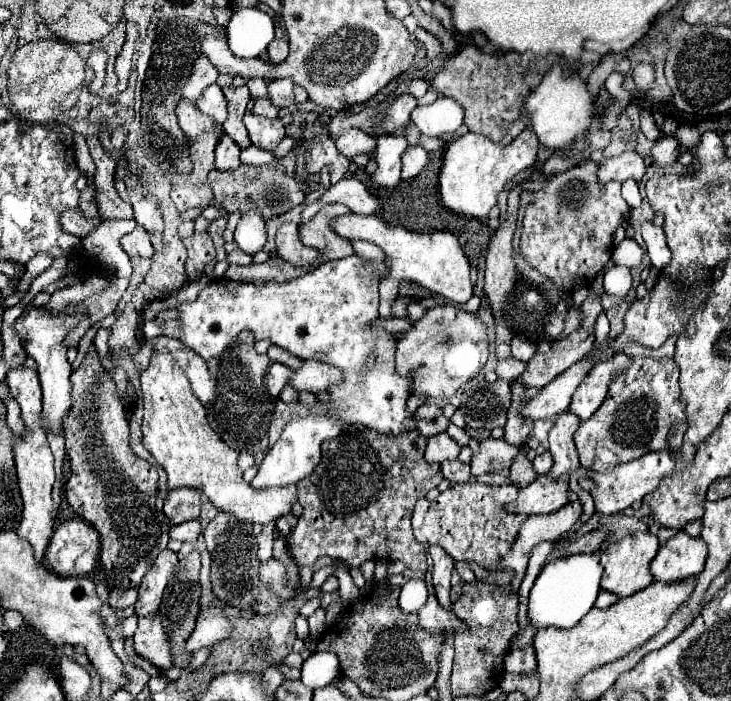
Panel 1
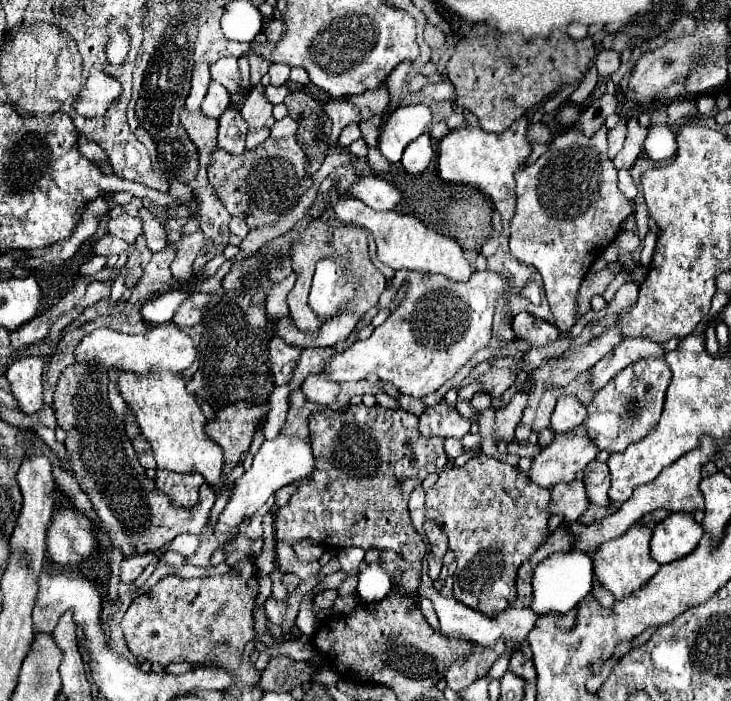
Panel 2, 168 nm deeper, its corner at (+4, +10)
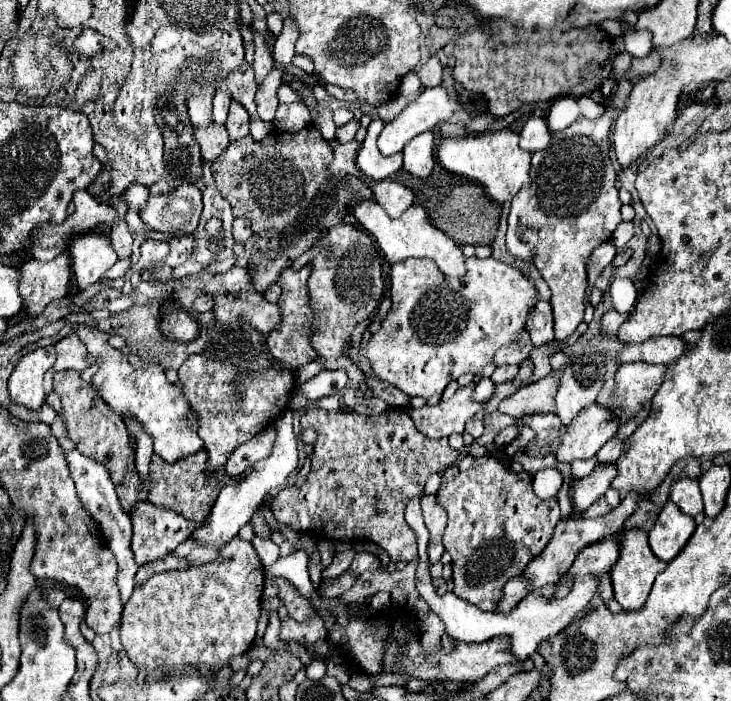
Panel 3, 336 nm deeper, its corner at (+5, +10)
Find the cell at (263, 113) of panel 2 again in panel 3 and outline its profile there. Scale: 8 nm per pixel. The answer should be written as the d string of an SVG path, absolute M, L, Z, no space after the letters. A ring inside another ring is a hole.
M274 68L264 78L264 82L258 86L258 92L256 92L256 112L258 112L258 118L262 122L272 122L274 120L274 114L276 114L276 108L278 108L276 90L278 90L280 84L282 84L282 70Z

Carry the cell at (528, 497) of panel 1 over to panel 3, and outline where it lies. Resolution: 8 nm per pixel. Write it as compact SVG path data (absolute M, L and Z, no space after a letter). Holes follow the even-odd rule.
M598 404L584 408L566 428L566 436L554 454L556 462L572 464L574 460L588 460L596 456L596 452L616 434L616 430L618 424L608 408Z

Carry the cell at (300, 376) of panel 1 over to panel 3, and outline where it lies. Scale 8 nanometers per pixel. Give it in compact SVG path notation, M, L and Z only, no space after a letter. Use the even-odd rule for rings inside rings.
M408 258L396 266L392 266L391 308L388 316L382 320L380 330L372 334L364 348L364 358L370 362L374 376L390 382L392 386L412 396L432 398L442 394L450 380L458 380L462 374L480 374L482 368L492 360L494 352L500 346L516 340L516 316L520 320L518 330L524 330L526 314L536 304L536 288L534 284L520 274L520 270L494 260L494 258L472 258L466 260L466 274L462 278L444 276L432 260Z

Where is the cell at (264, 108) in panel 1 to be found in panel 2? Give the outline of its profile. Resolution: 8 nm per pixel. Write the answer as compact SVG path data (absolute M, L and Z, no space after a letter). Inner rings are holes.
M267 86L265 88L265 96L267 96L267 100L271 102L271 104L281 104L283 100L285 100L285 96L287 96L287 86L279 86L279 88L275 88L275 86Z

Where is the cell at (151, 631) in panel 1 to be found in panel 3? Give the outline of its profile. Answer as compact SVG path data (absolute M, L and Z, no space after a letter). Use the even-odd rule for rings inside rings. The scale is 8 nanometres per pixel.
M238 536L222 548L222 560L188 570L170 570L152 576L144 586L136 586L130 600L124 606L120 622L120 638L128 658L148 672L160 670L162 674L182 672L190 664L206 666L226 666L230 658L240 656L250 650L252 640L256 638L258 624L258 600L262 600L264 588L264 568L250 542L240 540Z

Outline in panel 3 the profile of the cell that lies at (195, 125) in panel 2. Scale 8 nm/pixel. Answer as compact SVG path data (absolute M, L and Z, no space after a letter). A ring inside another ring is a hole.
M214 122L208 126L194 128L194 138L200 144L202 158L208 162L216 160L216 156L220 156L224 152L224 148L230 144L228 132L224 130L224 126L214 124Z

